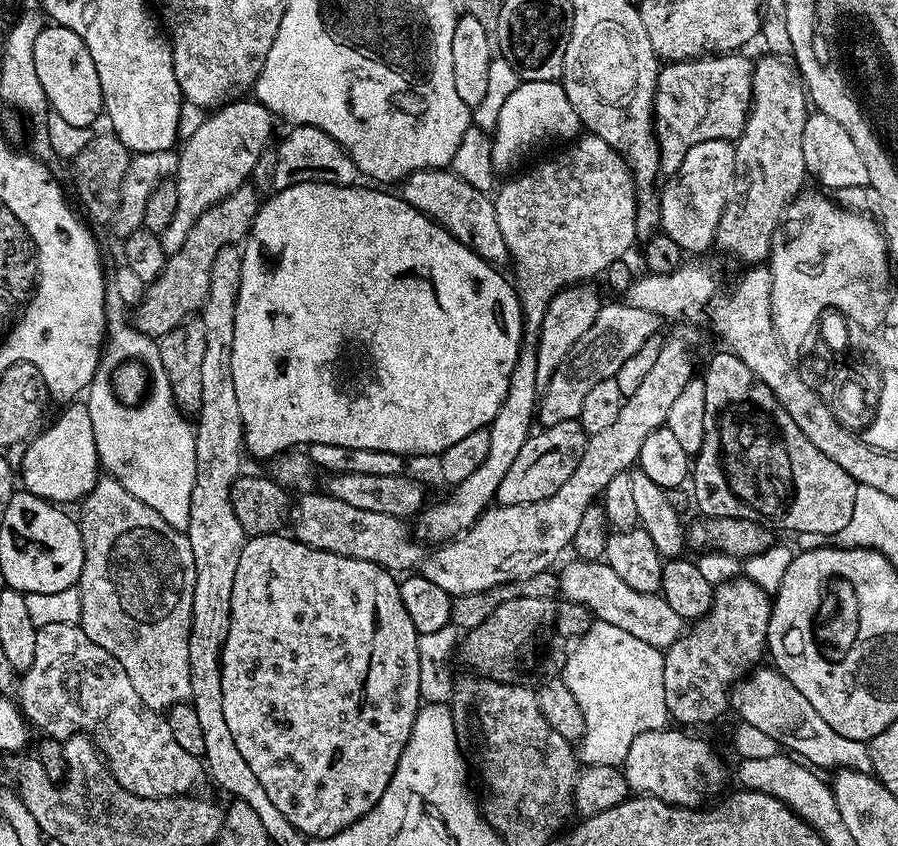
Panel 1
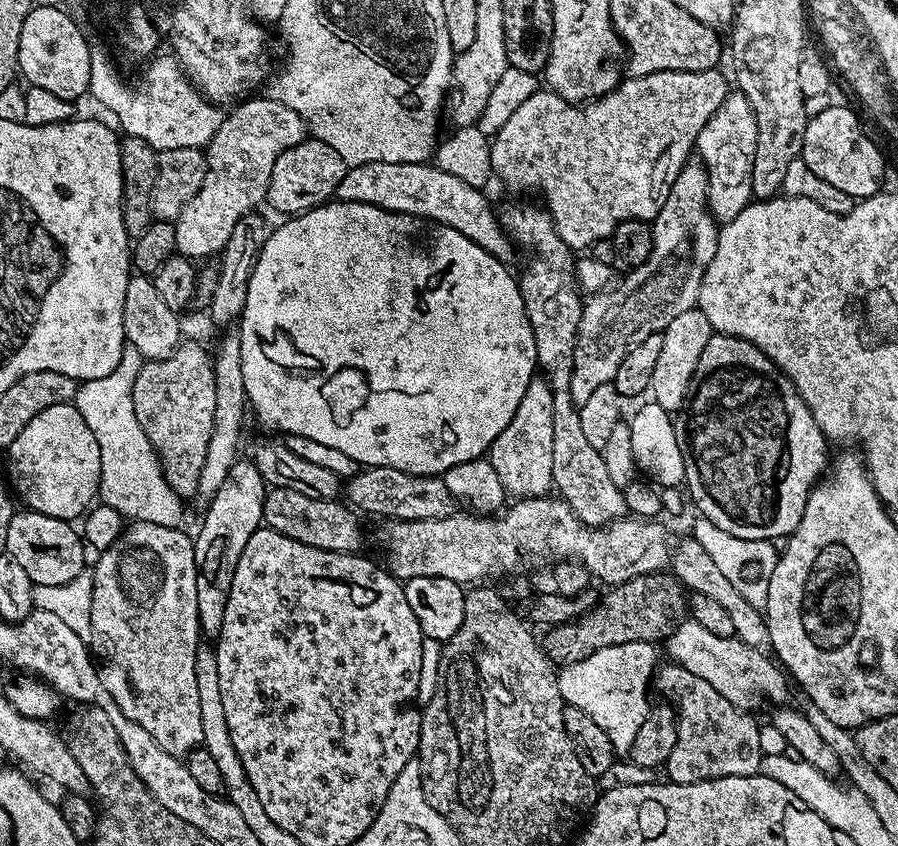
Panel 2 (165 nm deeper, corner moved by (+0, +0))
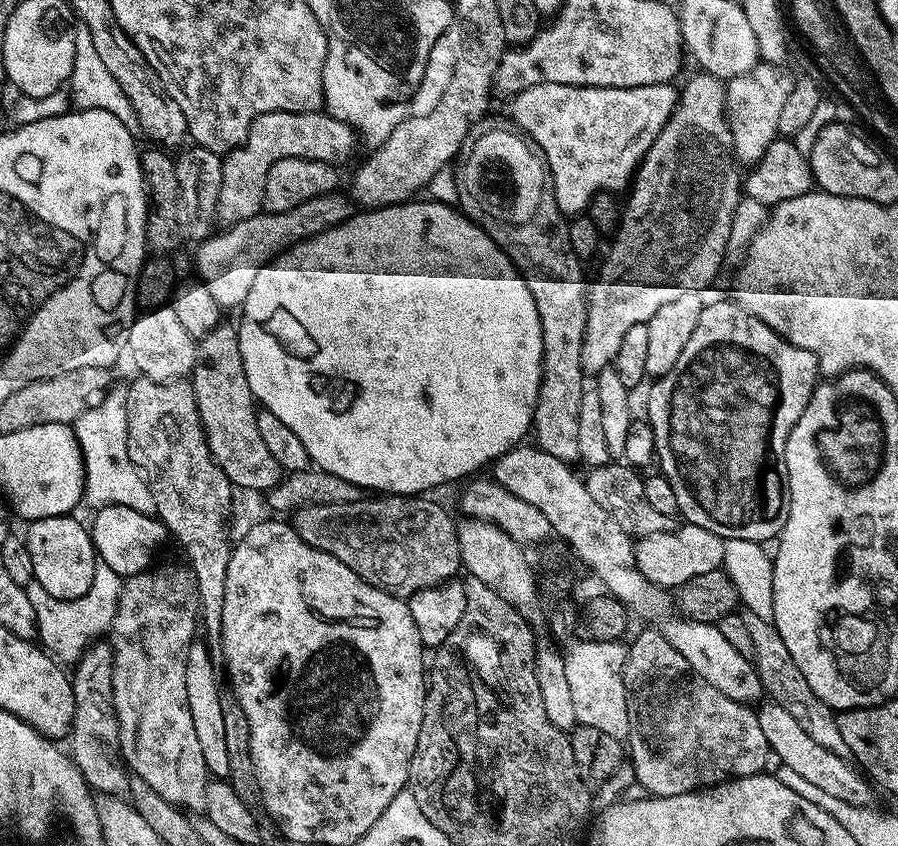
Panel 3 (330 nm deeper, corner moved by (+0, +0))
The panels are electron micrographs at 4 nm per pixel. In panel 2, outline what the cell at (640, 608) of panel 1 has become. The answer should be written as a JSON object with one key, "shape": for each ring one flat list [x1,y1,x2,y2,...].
{"shape":[[684,618,666,637,667,644,667,659,671,663,681,664,686,670,690,670,690,674,698,674,698,678,706,678,706,682,710,682,710,686,714,686,714,690,718,690,718,694,722,694,722,698,726,698,736,708,753,710,752,708,758,707,763,702,764,696,769,696,776,706,783,705,787,701,784,699,788,696,790,680,783,667,771,655,763,656,765,653,761,649,746,646,735,636,718,638,718,634,710,634,710,630,698,626,698,622,694,622,691,618]]}

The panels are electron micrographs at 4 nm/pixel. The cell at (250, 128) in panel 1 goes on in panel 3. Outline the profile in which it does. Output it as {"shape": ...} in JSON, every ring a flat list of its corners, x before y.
{"shape":[[271,112,256,117,246,129,242,146,223,157,222,190,218,194,217,217,231,226,246,218,254,218,264,206,266,174,270,166,282,158,310,158,318,162,339,165,348,160,358,144,357,129,346,122,318,112]]}

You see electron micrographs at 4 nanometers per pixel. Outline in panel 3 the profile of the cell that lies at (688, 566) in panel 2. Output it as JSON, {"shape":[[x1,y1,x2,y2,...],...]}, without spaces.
{"shape":[[747,610,741,611,739,615,742,622,746,622,746,630,754,641,753,659,756,673,760,676,765,693,775,703,790,710,790,714,794,714,794,718,798,718,802,730,806,730,806,734,810,734,810,738,814,738,814,742,826,746,826,750,830,750,834,754,845,758,850,757,850,746,846,746,846,742,842,739,842,733,838,730,837,713,830,706,826,706,826,702,822,702,822,698,818,698,818,694,814,694,814,690,810,690,810,682,806,682,802,670,798,670,798,662,794,662,794,658,790,658,790,650,786,650,786,642,782,642,776,625,769,620,758,618,758,614,750,614]]}

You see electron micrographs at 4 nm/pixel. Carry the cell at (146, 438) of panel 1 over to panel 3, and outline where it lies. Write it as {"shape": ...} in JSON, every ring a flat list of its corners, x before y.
{"shape":[[113,386,108,389,106,398,94,410,86,410,82,418,78,418,74,425,75,437,80,447,81,458,84,460,84,493,83,503,87,503,92,510,108,507,111,504,128,506,132,510,142,513,155,513,154,498,150,494,148,484,140,475,140,471,130,462,128,453,128,431,126,430,126,398,128,397,127,387]]}

